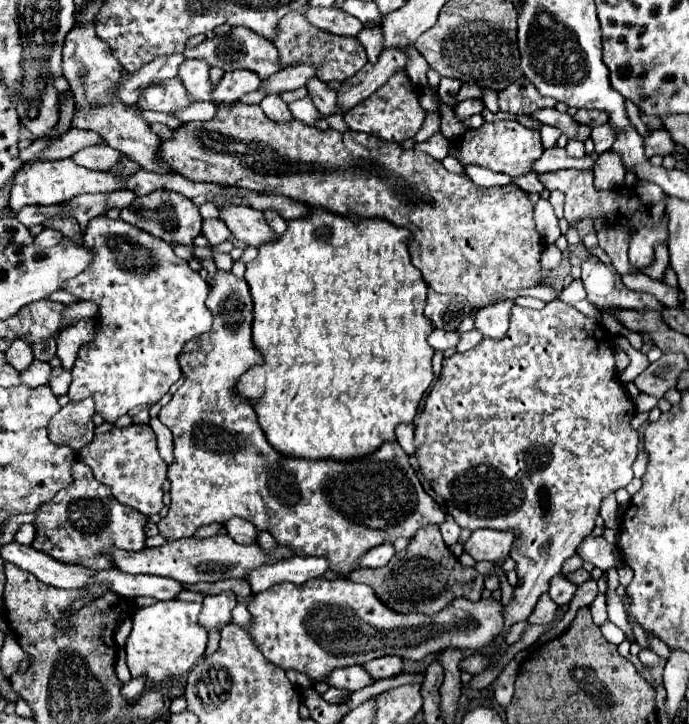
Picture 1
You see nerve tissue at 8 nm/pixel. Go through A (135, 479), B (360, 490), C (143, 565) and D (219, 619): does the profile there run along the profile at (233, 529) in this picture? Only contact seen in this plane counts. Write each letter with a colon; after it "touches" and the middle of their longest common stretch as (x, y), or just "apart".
A: apart
B: touches (243, 519)
C: touches (239, 543)
D: apart

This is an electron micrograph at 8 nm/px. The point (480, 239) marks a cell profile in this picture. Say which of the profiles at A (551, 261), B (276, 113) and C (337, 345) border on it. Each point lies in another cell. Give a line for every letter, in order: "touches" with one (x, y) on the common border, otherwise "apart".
A: touches (540, 260)
B: touches (272, 119)
C: touches (387, 221)

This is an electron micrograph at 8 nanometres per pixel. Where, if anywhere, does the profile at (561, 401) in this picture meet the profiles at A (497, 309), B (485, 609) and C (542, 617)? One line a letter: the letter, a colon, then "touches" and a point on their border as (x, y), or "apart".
A: touches (507, 328)
B: touches (504, 619)
C: touches (536, 604)

